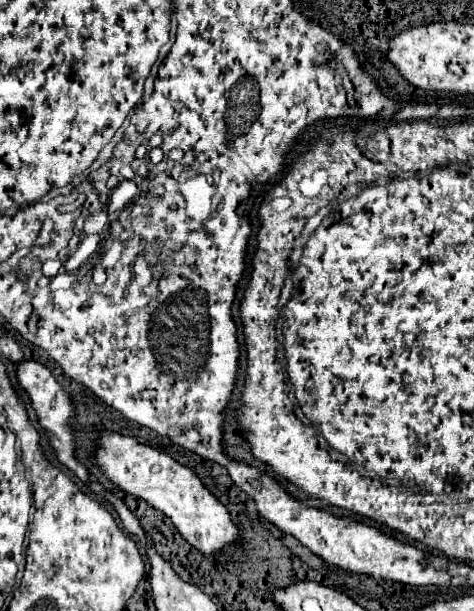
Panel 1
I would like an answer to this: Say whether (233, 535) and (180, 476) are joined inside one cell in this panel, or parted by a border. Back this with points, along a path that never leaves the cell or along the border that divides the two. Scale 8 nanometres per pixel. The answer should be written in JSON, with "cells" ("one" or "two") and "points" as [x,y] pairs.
{"cells":"one","points":[[215,531],[198,521]]}

